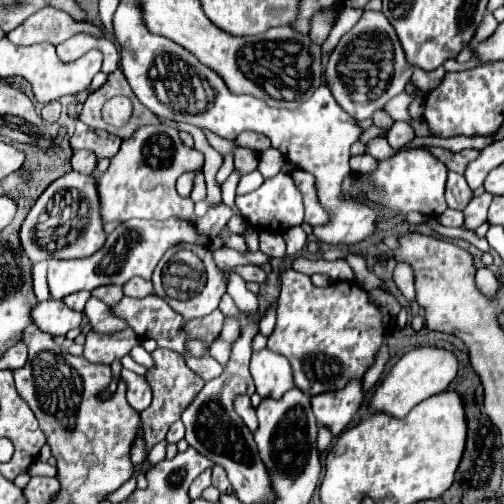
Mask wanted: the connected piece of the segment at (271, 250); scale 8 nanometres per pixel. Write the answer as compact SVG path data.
M260 232L260 250L272 258L282 258L286 250L284 238L276 232Z

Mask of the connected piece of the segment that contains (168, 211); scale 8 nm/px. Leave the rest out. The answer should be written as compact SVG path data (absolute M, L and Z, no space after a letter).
M156 124L138 128L128 140L122 142L120 152L112 158L110 168L98 178L98 194L102 202L104 222L124 222L124 218L182 218L194 222L194 202L180 198L174 184L180 174L204 164L204 154L186 146L176 128Z

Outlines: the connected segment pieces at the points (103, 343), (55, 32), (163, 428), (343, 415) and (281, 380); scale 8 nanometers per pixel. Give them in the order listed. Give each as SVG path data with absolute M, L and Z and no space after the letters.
M126 328L124 332L114 336L88 332L84 344L84 358L92 364L110 366L114 360L126 356L126 352L130 352L130 348L136 344L140 344L140 338L132 328Z
M48 6L48 8L42 8L40 12L34 12L24 24L8 32L8 38L18 46L32 46L40 42L50 42L56 46L66 38L74 36L76 32L104 36L104 32L98 26L76 22L68 12Z
M156 348L150 356L154 360L154 366L148 368L146 380L152 386L154 398L152 398L152 404L140 414L142 424L144 424L144 442L146 442L148 448L152 448L160 440L164 440L168 428L176 420L180 420L180 414L184 412L184 408L188 408L188 404L198 396L200 388L204 386L204 380L196 378L196 374L184 364L184 360L176 352L164 350L164 348Z
M352 380L346 388L338 392L326 392L312 396L312 412L318 426L326 426L334 436L338 436L354 418L362 404L362 382Z
M268 348L252 354L250 372L256 382L256 392L262 398L280 398L284 392L294 388L290 362Z

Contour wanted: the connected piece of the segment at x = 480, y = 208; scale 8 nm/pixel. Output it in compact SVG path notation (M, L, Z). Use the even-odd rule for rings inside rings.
M484 192L482 196L470 200L470 204L464 210L464 224L466 224L464 228L476 230L480 224L486 222L486 212L488 212L488 206L490 206L492 198L494 196L490 192Z

